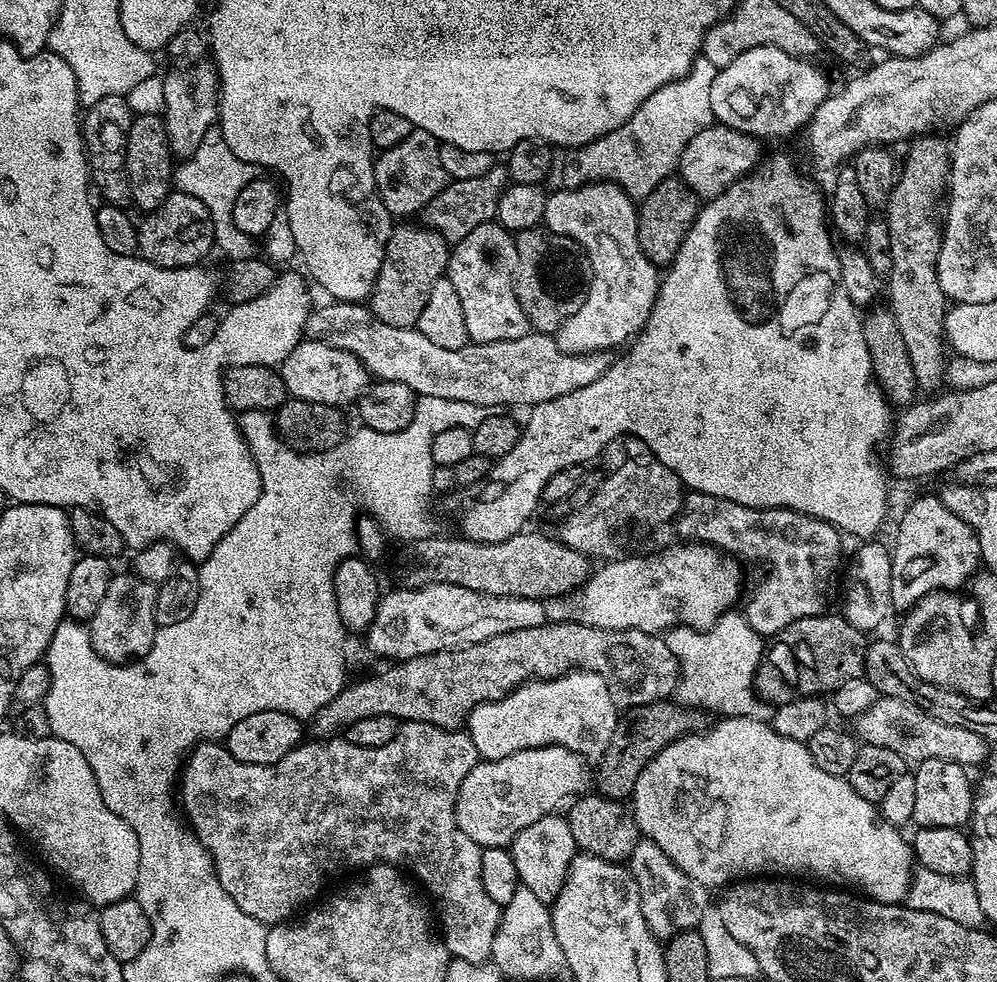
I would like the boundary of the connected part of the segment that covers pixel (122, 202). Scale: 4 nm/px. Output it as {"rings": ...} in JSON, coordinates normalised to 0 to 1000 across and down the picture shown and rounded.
{"rings":[[[114,98],[91,107],[82,118],[82,137],[88,157],[88,178],[93,192],[100,195],[100,204],[127,213],[132,208],[130,185],[126,177],[126,131],[132,126],[134,115],[129,103],[123,98]]]}

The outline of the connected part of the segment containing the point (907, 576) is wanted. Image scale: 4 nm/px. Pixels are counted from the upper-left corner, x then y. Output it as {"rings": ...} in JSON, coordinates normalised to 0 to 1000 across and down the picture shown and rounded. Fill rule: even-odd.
{"rings":[[[942,504],[923,505],[903,525],[903,535],[899,538],[899,555],[894,555],[895,563],[895,592],[893,605],[895,619],[910,621],[916,619],[927,607],[935,603],[948,601],[963,601],[974,592],[984,577],[983,557],[977,540],[961,523],[957,523],[944,511]]]}

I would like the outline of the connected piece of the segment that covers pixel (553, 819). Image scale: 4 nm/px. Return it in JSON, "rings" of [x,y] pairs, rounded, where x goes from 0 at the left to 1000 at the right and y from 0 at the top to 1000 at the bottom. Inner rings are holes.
{"rings":[[[555,829],[545,831],[540,837],[532,837],[532,841],[528,841],[515,853],[512,867],[523,901],[538,911],[545,921],[555,921],[568,898],[574,876],[580,870],[569,834],[565,830]]]}

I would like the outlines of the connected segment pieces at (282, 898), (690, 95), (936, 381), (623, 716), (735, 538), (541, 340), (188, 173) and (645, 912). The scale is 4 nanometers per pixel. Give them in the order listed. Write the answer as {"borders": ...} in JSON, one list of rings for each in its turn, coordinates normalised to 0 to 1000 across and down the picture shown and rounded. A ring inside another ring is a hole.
{"borders":[[[[411,733],[402,736],[399,747],[395,747],[395,752],[391,752],[391,756],[387,756],[387,760],[364,762],[355,760],[347,752],[329,752],[317,757],[321,758],[302,757],[291,768],[287,768],[287,772],[267,780],[239,776],[239,772],[235,772],[235,768],[231,768],[229,761],[221,756],[202,756],[188,767],[179,791],[179,815],[180,818],[181,815],[185,818],[185,827],[189,830],[188,842],[196,847],[198,853],[203,857],[203,862],[213,871],[213,880],[217,883],[217,893],[220,894],[227,910],[231,910],[239,924],[247,931],[251,931],[251,935],[272,943],[286,940],[290,935],[296,934],[306,923],[312,922],[318,915],[316,912],[324,906],[325,899],[332,892],[337,892],[340,888],[349,888],[352,884],[365,886],[374,880],[394,880],[408,886],[414,893],[417,891],[429,903],[429,908],[433,911],[434,916],[432,920],[435,922],[435,929],[439,934],[439,945],[443,950],[445,961],[449,964],[450,975],[476,982],[486,981],[493,973],[495,951],[502,942],[504,922],[495,919],[495,914],[491,914],[491,910],[487,910],[487,905],[483,903],[482,864],[477,860],[475,853],[467,853],[467,849],[463,849],[457,836],[459,804],[463,800],[463,794],[467,792],[467,788],[471,788],[471,784],[475,784],[475,780],[481,774],[479,764],[468,744],[440,741],[427,735]]],[[[706,56],[699,57],[687,77],[656,92],[620,132],[612,132],[612,136],[599,138],[596,145],[573,152],[567,158],[570,160],[566,168],[563,171],[561,168],[561,186],[568,191],[582,191],[586,187],[609,185],[620,188],[635,205],[647,204],[656,189],[679,174],[688,145],[700,132],[715,125],[712,88],[716,88],[719,72]]],[[[928,136],[918,140],[910,148],[911,156],[907,159],[907,167],[905,163],[889,209],[895,264],[895,274],[889,283],[889,310],[895,315],[901,336],[905,336],[905,348],[909,348],[909,360],[913,360],[913,373],[917,373],[920,396],[927,401],[938,400],[938,395],[946,389],[949,359],[949,302],[941,287],[939,274],[945,234],[941,229],[941,220],[939,224],[935,217],[935,207],[943,199],[948,199],[953,183],[953,147],[943,138],[946,137]]],[[[673,712],[657,713],[623,724],[616,739],[616,752],[612,752],[612,760],[608,760],[608,768],[596,784],[597,805],[613,815],[629,816],[647,780],[672,756],[694,745],[706,744],[712,737],[709,732],[711,730],[703,722],[690,721]]],[[[691,500],[686,506],[686,512],[684,514],[684,520],[680,526],[680,535],[682,534],[683,547],[689,548],[694,552],[705,552],[713,554],[715,558],[722,559],[723,562],[737,568],[739,571],[747,572],[751,570],[754,574],[763,574],[766,577],[766,588],[759,593],[754,599],[754,608],[750,612],[747,610],[744,615],[744,625],[752,633],[752,637],[760,645],[764,650],[773,650],[780,647],[785,640],[792,637],[792,633],[800,633],[800,629],[812,629],[813,627],[824,627],[831,622],[830,619],[830,606],[835,603],[835,594],[839,591],[839,581],[844,581],[845,570],[843,574],[843,549],[845,549],[845,543],[843,539],[836,536],[836,534],[829,534],[826,530],[817,530],[814,525],[809,525],[803,521],[797,521],[791,517],[753,517],[752,515],[744,515],[740,511],[732,511],[731,509],[719,509],[717,505],[709,505],[703,501]]],[[[328,308],[314,313],[310,320],[307,335],[308,345],[329,349],[339,356],[349,357],[357,362],[377,387],[403,389],[403,393],[411,393],[418,404],[455,405],[455,409],[475,409],[479,413],[487,413],[497,418],[501,411],[543,411],[552,409],[552,405],[560,405],[564,401],[572,401],[572,397],[580,397],[584,393],[592,393],[610,376],[612,363],[609,357],[589,358],[588,360],[568,360],[558,351],[553,341],[531,336],[524,344],[512,344],[508,348],[487,348],[486,350],[468,349],[459,356],[446,356],[445,353],[431,348],[427,340],[415,334],[387,332],[387,328],[379,325],[372,313],[364,309],[347,310],[344,308]]],[[[210,136],[199,149],[196,157],[182,167],[185,168],[182,171],[180,168],[175,175],[176,186],[180,195],[195,198],[195,202],[199,202],[199,206],[203,206],[207,214],[211,214],[213,225],[217,227],[216,252],[220,256],[222,253],[233,267],[254,264],[254,241],[243,238],[243,234],[239,234],[239,230],[235,230],[233,225],[233,211],[239,198],[249,188],[250,183],[254,182],[254,168],[240,163],[219,136]]],[[[643,854],[640,862],[636,862],[636,870],[628,877],[629,883],[634,886],[634,893],[640,898],[640,910],[644,919],[644,933],[648,935],[648,943],[658,956],[669,959],[682,949],[695,948],[701,942],[706,928],[712,923],[711,905],[704,898],[692,894],[676,880],[660,862],[660,857]]]]}

